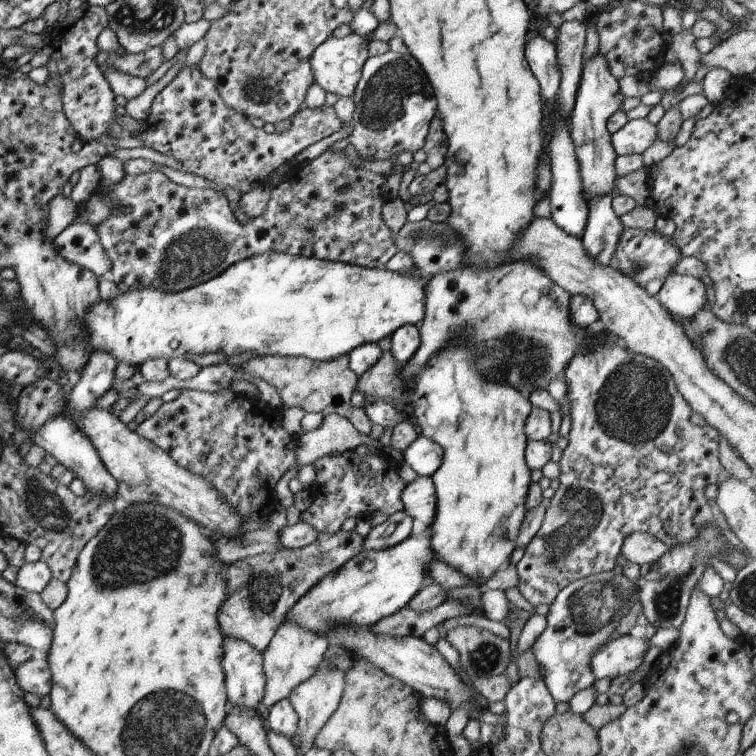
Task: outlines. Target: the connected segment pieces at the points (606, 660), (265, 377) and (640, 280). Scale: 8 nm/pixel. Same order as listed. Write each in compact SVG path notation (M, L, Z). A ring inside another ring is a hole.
M632 635L614 636L591 658L591 674L595 681L612 679L636 670L649 649L649 640Z
M265 355L253 357L239 366L244 373L259 378L275 388L281 399L282 408L299 406L303 412L317 412L322 416L335 413L345 417L359 434L368 435L371 425L362 408L351 406L351 393L355 391L358 376L351 372L347 355L328 361L309 360L305 357Z
M624 229L619 234L610 265L623 276L631 278L637 286L643 287L649 280L665 278L667 274L673 273L677 260L681 260L681 254L671 237L657 236L646 230Z

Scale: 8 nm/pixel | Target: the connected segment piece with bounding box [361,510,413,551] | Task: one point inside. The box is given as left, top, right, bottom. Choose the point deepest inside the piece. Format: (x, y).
(396, 528)

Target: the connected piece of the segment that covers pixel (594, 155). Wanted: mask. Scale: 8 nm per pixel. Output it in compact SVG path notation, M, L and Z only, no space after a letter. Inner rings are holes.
M599 52L591 60L583 62L568 127L569 138L573 142L575 151L575 160L579 167L581 194L583 194L585 202L593 200L595 196L614 193L613 184L616 178L614 162L617 155L611 146L606 122L613 112L617 112L623 99L619 92L618 80L611 76L609 68L605 66L604 57Z

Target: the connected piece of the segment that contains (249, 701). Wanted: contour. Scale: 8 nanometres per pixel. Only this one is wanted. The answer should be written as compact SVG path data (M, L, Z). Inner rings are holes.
M224 635L221 648L221 668L229 705L256 710L265 690L261 653L243 640Z

